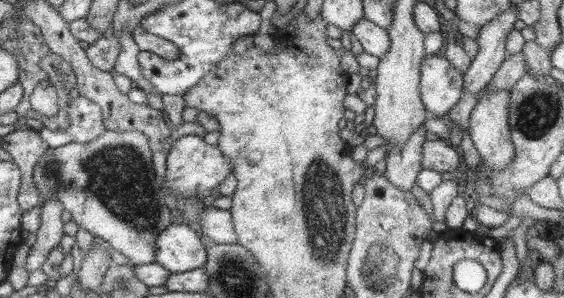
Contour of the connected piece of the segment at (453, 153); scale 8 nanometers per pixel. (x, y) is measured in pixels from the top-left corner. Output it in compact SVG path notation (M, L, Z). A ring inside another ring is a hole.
M437 138L425 140L421 148L421 165L423 168L432 169L439 173L453 173L454 176L462 174L459 168L461 157L459 149L451 146L446 140Z

